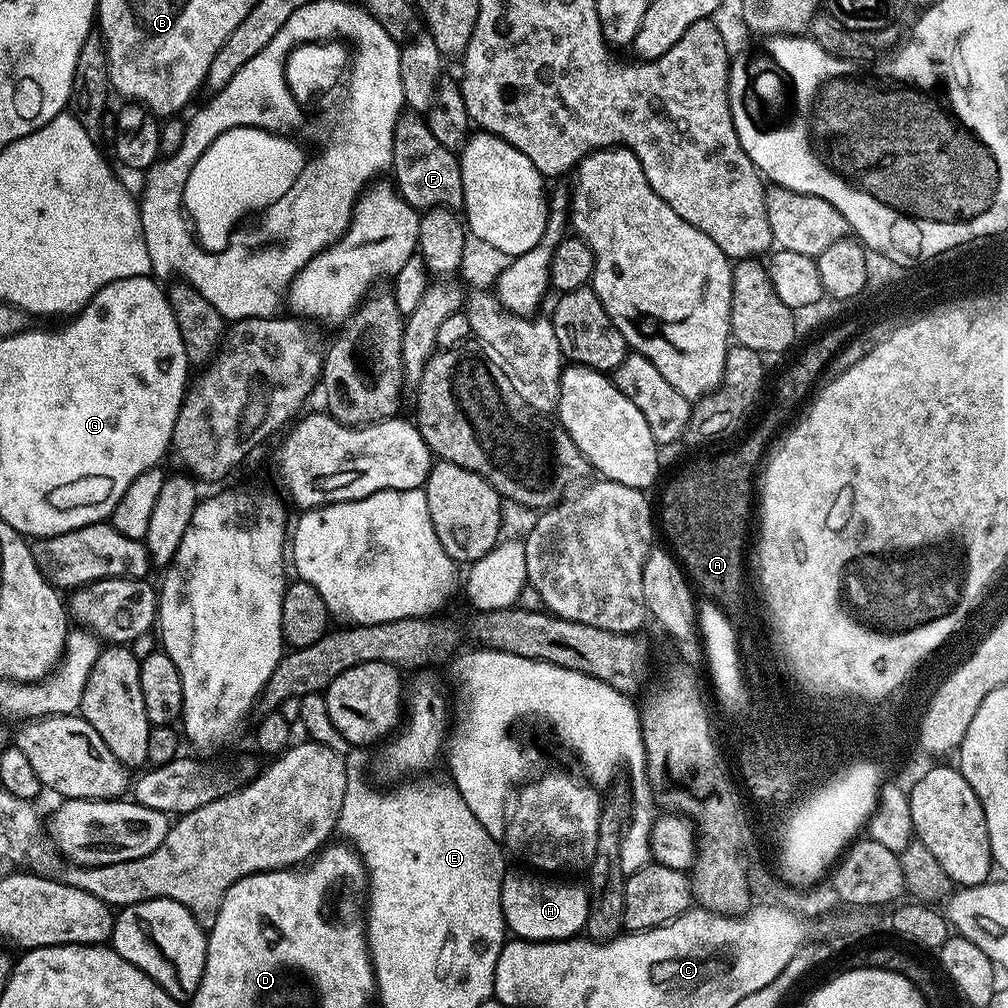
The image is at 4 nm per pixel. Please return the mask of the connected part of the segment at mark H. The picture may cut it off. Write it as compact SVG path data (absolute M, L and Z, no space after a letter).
M505 871L500 887L507 931L522 940L571 940L579 937L584 932L588 913L587 887L583 883L567 884L564 878L549 878L544 874L523 871Z

